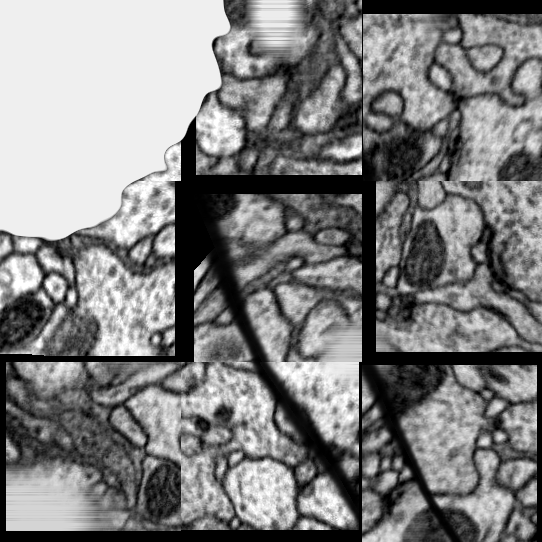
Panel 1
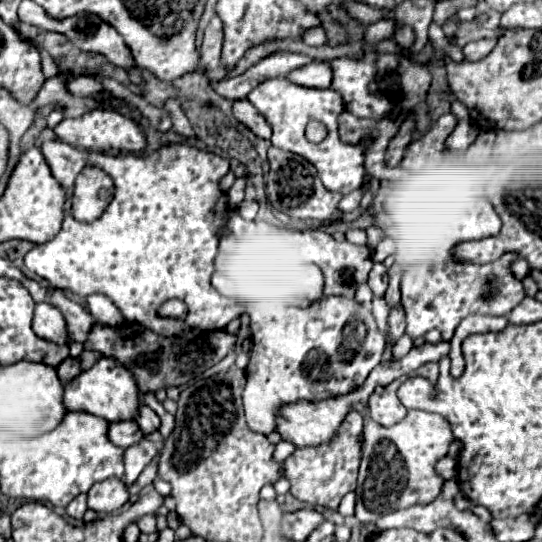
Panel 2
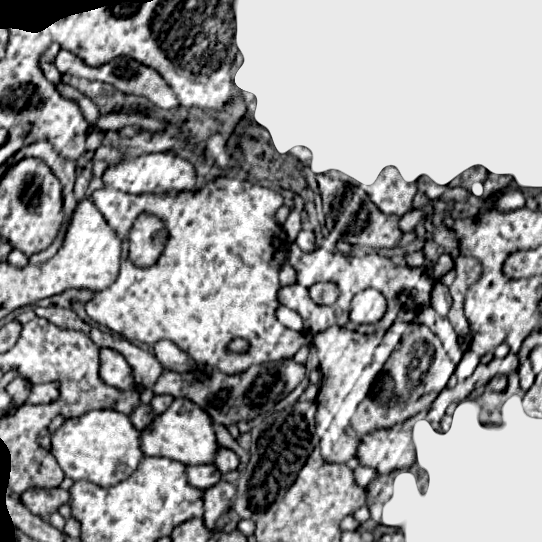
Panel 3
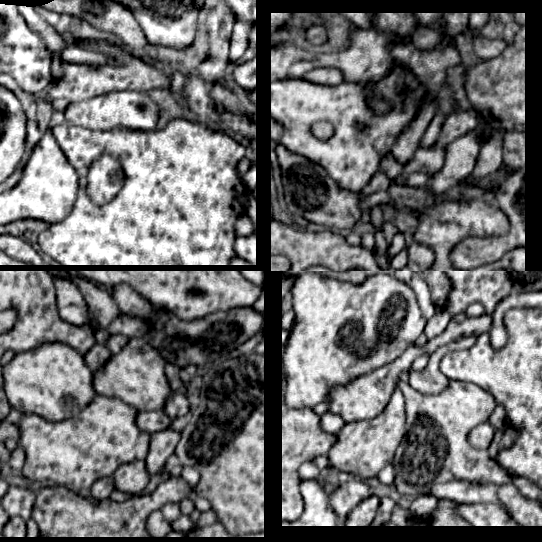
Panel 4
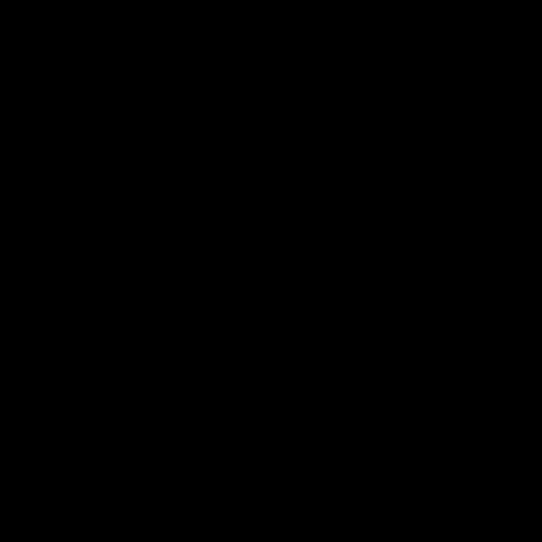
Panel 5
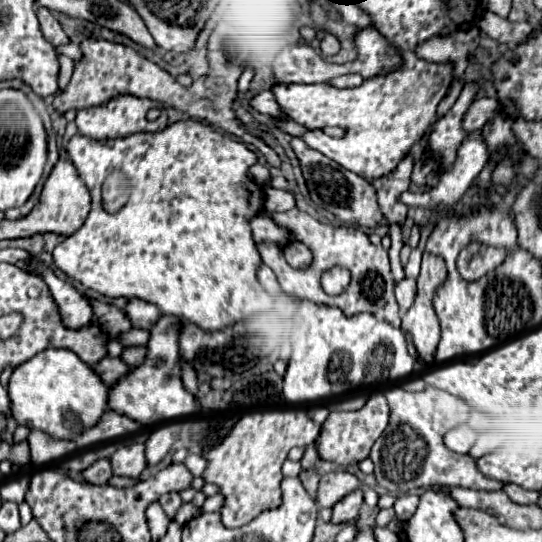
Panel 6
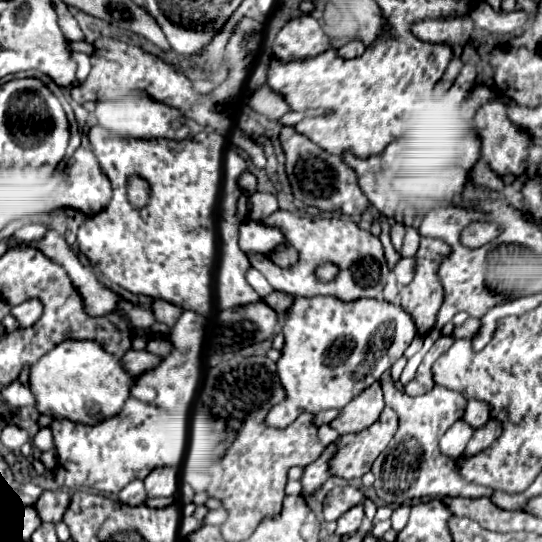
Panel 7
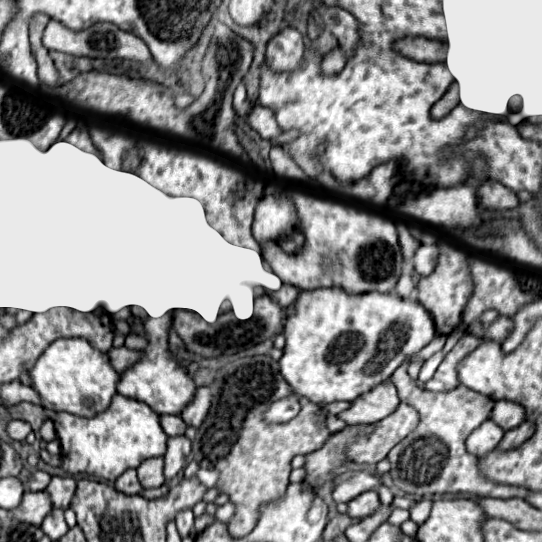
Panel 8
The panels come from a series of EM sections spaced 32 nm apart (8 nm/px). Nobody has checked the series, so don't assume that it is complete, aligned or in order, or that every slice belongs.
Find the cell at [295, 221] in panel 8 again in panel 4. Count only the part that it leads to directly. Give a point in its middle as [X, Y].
[243, 227]

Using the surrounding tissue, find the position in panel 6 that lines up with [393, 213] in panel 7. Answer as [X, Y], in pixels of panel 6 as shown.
[403, 228]

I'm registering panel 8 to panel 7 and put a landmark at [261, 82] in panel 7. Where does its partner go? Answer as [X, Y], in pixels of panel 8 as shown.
[255, 98]

